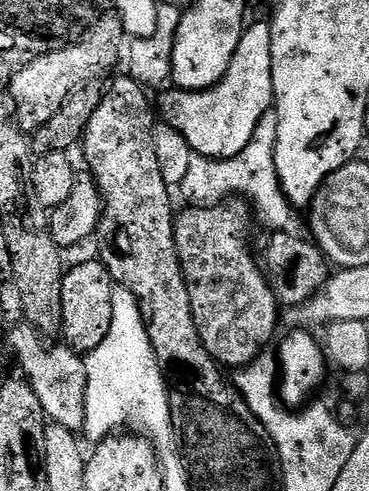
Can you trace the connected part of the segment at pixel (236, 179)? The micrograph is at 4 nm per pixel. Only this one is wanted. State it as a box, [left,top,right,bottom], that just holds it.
[179,116,293,232]

